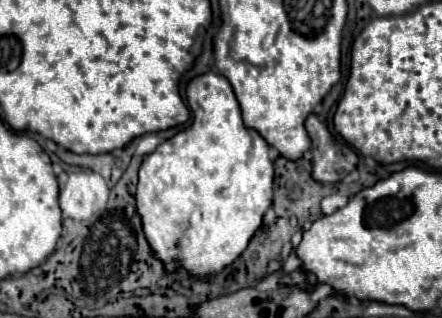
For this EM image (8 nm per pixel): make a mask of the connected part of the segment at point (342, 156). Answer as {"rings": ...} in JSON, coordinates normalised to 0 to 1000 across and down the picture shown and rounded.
{"rings":[[[704,358],[690,377],[690,403],[704,428],[704,478],[708,478],[708,560],[717,572],[767,572],[808,522],[812,497],[803,472],[794,472],[781,447],[762,447],[758,428],[740,409],[740,396]]]}

